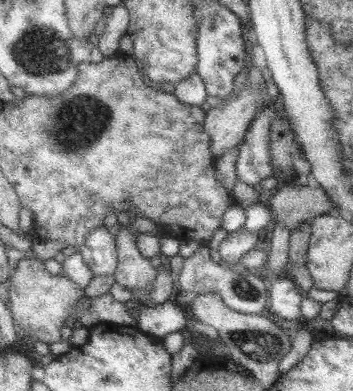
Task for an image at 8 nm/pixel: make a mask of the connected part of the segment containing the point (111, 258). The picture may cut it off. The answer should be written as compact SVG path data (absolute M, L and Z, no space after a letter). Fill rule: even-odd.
M98 226L86 235L84 243L76 251L90 267L92 275L113 274L118 263L115 236L112 230Z

